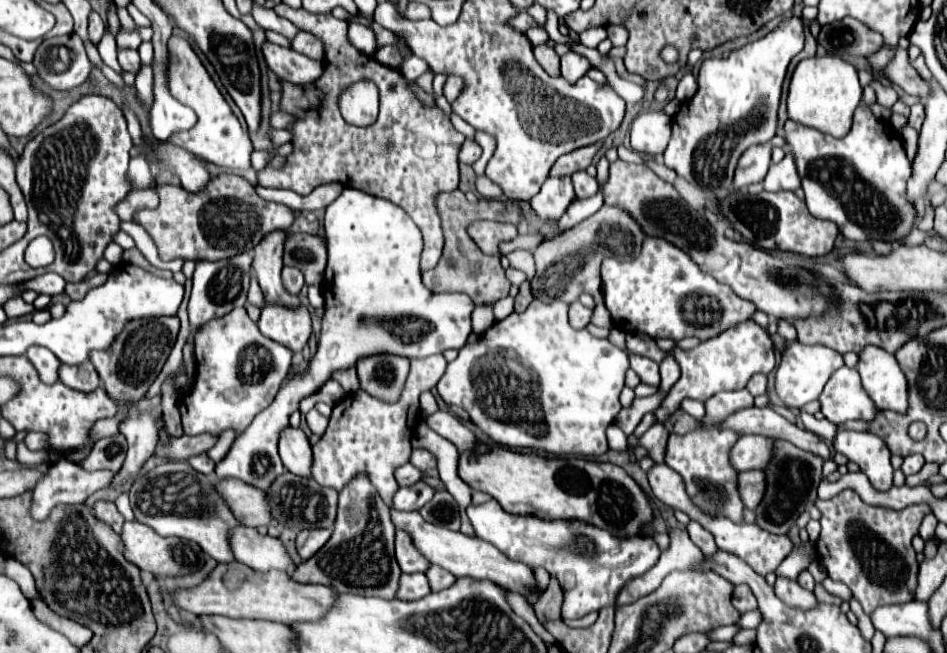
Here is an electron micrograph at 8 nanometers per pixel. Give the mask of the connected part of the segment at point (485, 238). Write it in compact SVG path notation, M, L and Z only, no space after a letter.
M474 221L468 225L468 235L474 243L486 253L496 255L500 241L510 241L518 235L516 227L510 223L494 223L494 221Z

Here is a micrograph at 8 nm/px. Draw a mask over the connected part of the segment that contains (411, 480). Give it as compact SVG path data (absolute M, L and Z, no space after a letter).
M404 463L404 465L400 465L400 467L394 471L394 477L396 477L396 481L398 481L400 487L408 487L408 485L418 483L420 477L422 477L422 473L420 473L414 465Z

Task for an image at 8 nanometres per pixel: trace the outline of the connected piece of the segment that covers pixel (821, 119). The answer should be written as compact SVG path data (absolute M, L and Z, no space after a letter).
M812 57L798 63L788 91L788 117L834 137L844 137L852 127L852 115L862 99L858 71L838 57Z

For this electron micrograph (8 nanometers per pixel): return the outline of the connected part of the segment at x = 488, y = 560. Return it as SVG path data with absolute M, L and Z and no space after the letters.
M392 511L392 521L394 521L396 527L402 527L404 531L408 531L412 535L414 545L418 547L418 551L422 551L422 555L430 563L436 563L436 565L448 569L456 577L490 579L492 583L496 583L496 585L500 585L500 587L504 587L512 593L520 593L524 599L530 597L536 591L538 581L536 581L534 571L520 561L508 559L502 551L498 551L492 543L488 543L484 539L468 537L460 531L450 531L446 527L430 525L416 511Z

